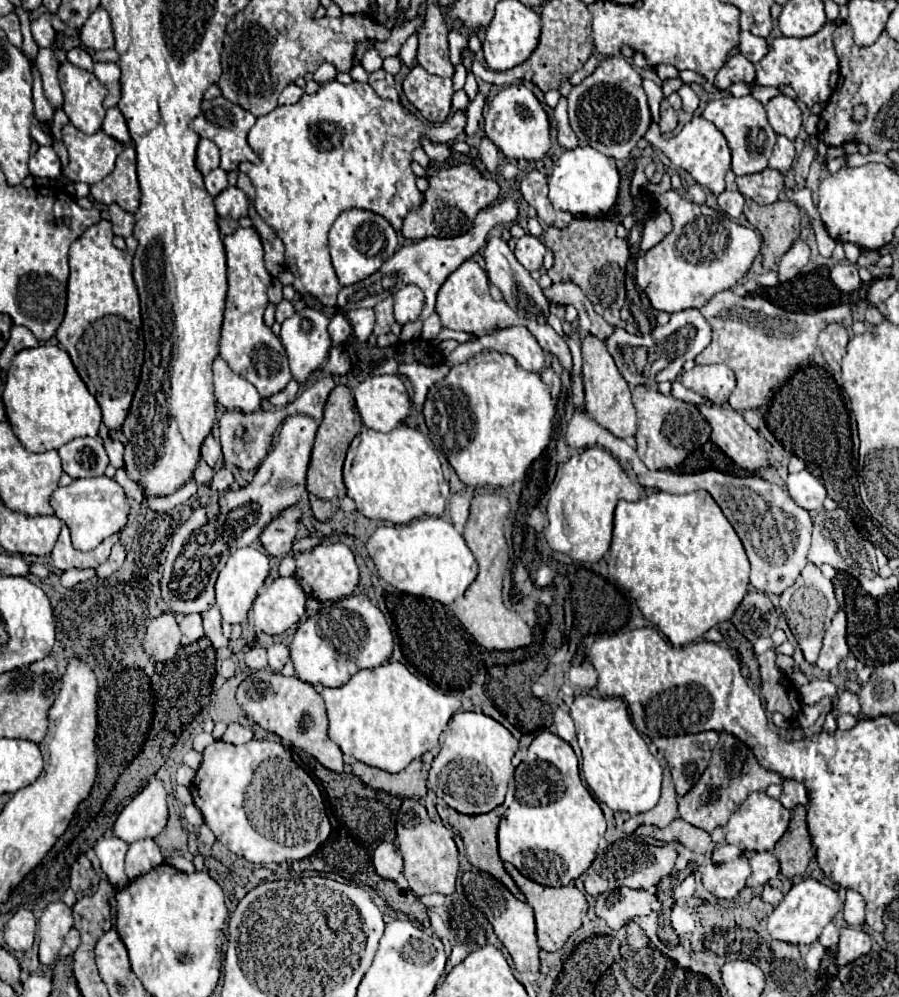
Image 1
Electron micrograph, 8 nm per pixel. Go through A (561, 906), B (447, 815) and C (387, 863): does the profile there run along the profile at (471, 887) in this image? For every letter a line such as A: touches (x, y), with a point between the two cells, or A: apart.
A: touches (530, 905)
B: touches (500, 881)
C: apart

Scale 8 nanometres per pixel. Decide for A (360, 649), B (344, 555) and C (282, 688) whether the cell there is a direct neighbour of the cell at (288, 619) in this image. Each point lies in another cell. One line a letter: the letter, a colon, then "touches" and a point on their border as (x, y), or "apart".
A: touches (301, 620)
B: touches (301, 586)
C: apart

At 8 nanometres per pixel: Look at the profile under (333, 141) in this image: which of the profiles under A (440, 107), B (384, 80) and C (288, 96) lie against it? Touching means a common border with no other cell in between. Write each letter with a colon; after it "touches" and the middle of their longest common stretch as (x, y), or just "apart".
A: touches (444, 120)
B: touches (379, 95)
C: touches (292, 104)

